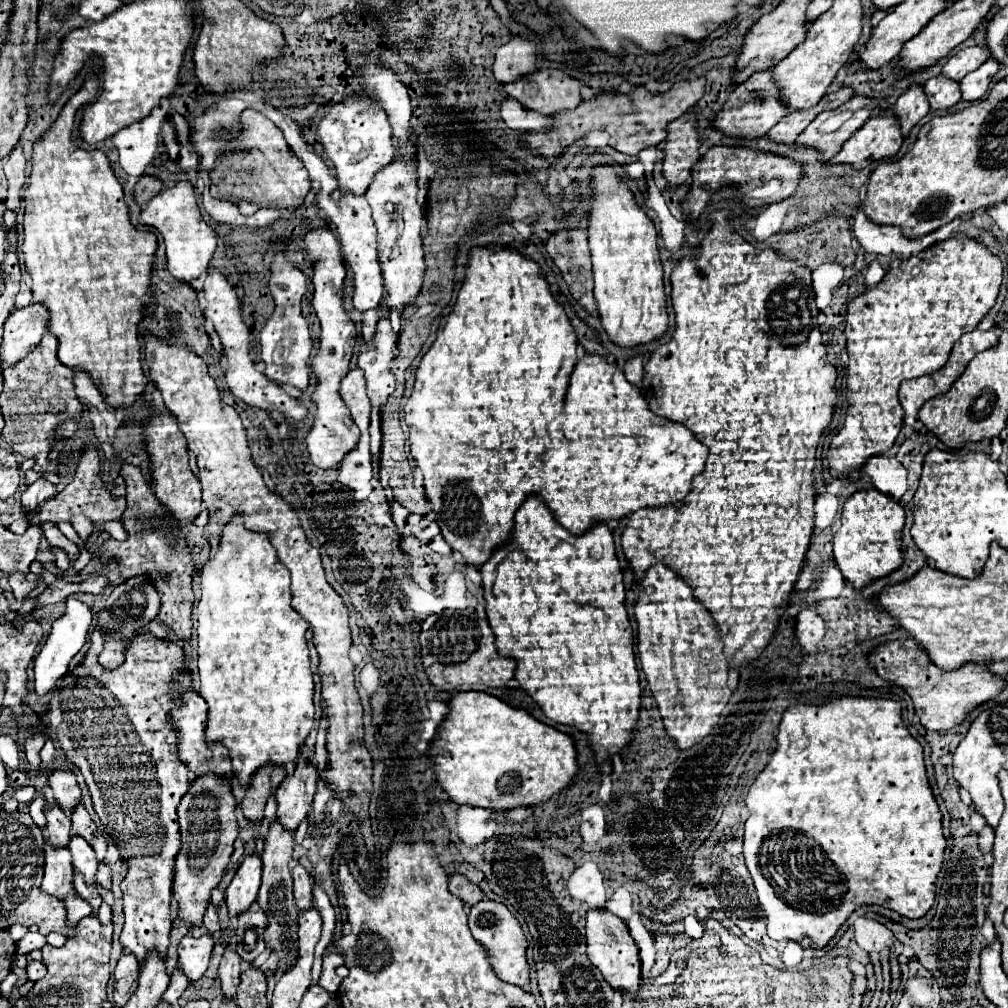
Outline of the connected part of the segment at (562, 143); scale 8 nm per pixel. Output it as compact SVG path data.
M698 77L696 83L678 81L678 83L674 83L672 89L668 89L666 93L660 93L660 95L652 95L644 87L636 87L628 95L616 95L616 97L596 95L590 101L582 101L572 111L556 113L552 131L528 133L524 137L524 141L530 149L536 149L540 155L544 155L546 159L552 161L578 137L584 137L592 129L604 129L610 133L610 147L614 147L616 151L628 153L628 155L636 155L640 149L646 149L650 145L658 145L660 141L664 141L664 131L666 131L668 123L672 119L678 119L696 101L702 99L704 85L706 85L706 77Z

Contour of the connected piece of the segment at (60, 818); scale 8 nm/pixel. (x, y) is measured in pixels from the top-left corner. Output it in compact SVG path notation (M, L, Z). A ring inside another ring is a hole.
M46 805L46 841L54 847L66 847L70 839L70 819L58 805Z

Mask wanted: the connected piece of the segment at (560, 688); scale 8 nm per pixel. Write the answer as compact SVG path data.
M530 495L516 511L510 539L492 551L480 573L486 615L496 637L498 655L516 659L520 687L532 695L546 717L584 731L596 753L596 761L604 763L632 739L630 733L638 719L642 695L612 531L606 523L596 523L584 535L572 535L556 523L544 501Z

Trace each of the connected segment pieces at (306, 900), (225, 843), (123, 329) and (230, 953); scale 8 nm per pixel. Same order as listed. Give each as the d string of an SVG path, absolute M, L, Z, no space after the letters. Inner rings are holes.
M298 861L292 869L292 879L294 879L294 897L298 903L298 909L304 911L312 907L312 881L308 869Z
M200 775L190 783L184 799L178 807L178 821L180 821L180 835L182 835L182 849L176 855L176 871L174 871L174 899L178 903L178 917L184 919L186 925L200 925L206 905L210 901L210 891L220 883L224 869L230 863L230 855L234 851L234 839L238 837L238 819L236 819L236 799L230 789L228 779L220 779L220 775Z
M88 73L82 87L68 99L44 139L34 143L30 185L24 193L24 265L32 277L34 301L40 301L50 311L48 329L58 339L58 359L68 367L88 371L112 407L132 405L136 395L144 391L146 379L140 363L138 323L142 307L154 303L148 293L152 259L156 251L156 235L140 231L130 223L128 205L122 185L118 183L104 151L84 151L72 139L76 111L94 101L98 95L98 77Z
M228 945L224 955L222 955L220 969L218 969L218 977L222 981L224 997L234 997L236 995L236 989L238 989L238 983L240 983L240 973L242 973L242 959L234 951L234 947Z

